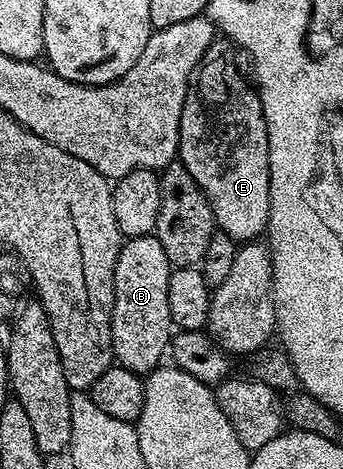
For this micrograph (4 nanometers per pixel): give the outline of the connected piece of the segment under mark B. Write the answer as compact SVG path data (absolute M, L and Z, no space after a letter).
M154 234L123 241L114 269L114 307L110 321L112 348L114 362L139 376L158 369L168 354L174 326L168 312L168 280L171 269L168 256L164 256L164 244L160 244Z

